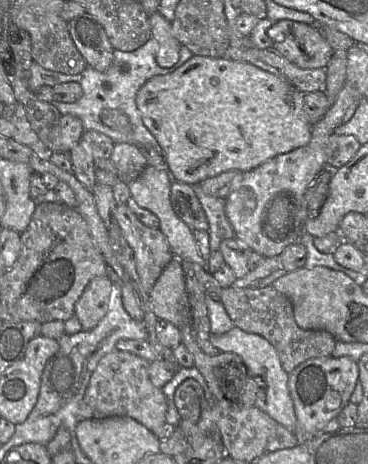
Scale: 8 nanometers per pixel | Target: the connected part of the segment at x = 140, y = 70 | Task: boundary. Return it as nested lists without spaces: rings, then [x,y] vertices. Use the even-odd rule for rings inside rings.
[[[151,37],[143,46],[131,52],[114,49],[113,63],[106,72],[99,72],[87,65],[86,68],[78,74],[64,74],[47,70],[33,60],[30,67],[28,86],[32,92],[36,93],[43,85],[53,87],[66,82],[79,83],[83,90],[83,95],[80,99],[71,103],[53,102],[61,115],[72,114],[79,117],[83,122],[85,130],[96,130],[101,132],[110,137],[114,144],[129,143],[140,148],[141,146],[152,146],[160,155],[163,155],[163,150],[158,141],[143,123],[140,111],[136,105],[136,94],[147,80],[154,76],[167,75],[174,72],[194,54],[187,47],[181,45],[178,62],[170,68],[162,68],[157,63],[158,48],[158,42]],[[102,109],[119,109],[123,111],[129,118],[131,131],[122,133],[103,124],[100,119],[100,112]]]

